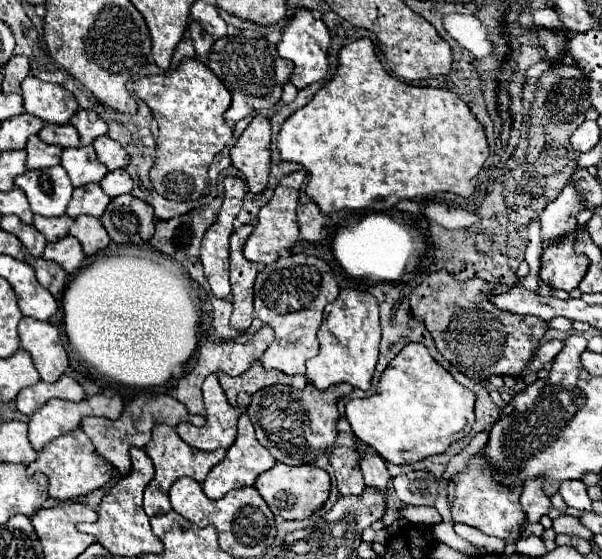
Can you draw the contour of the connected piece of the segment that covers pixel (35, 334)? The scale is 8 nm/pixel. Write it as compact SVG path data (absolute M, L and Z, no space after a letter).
M23 317L19 323L19 339L21 347L31 353L43 381L55 383L69 367L67 351L55 325L33 317Z

